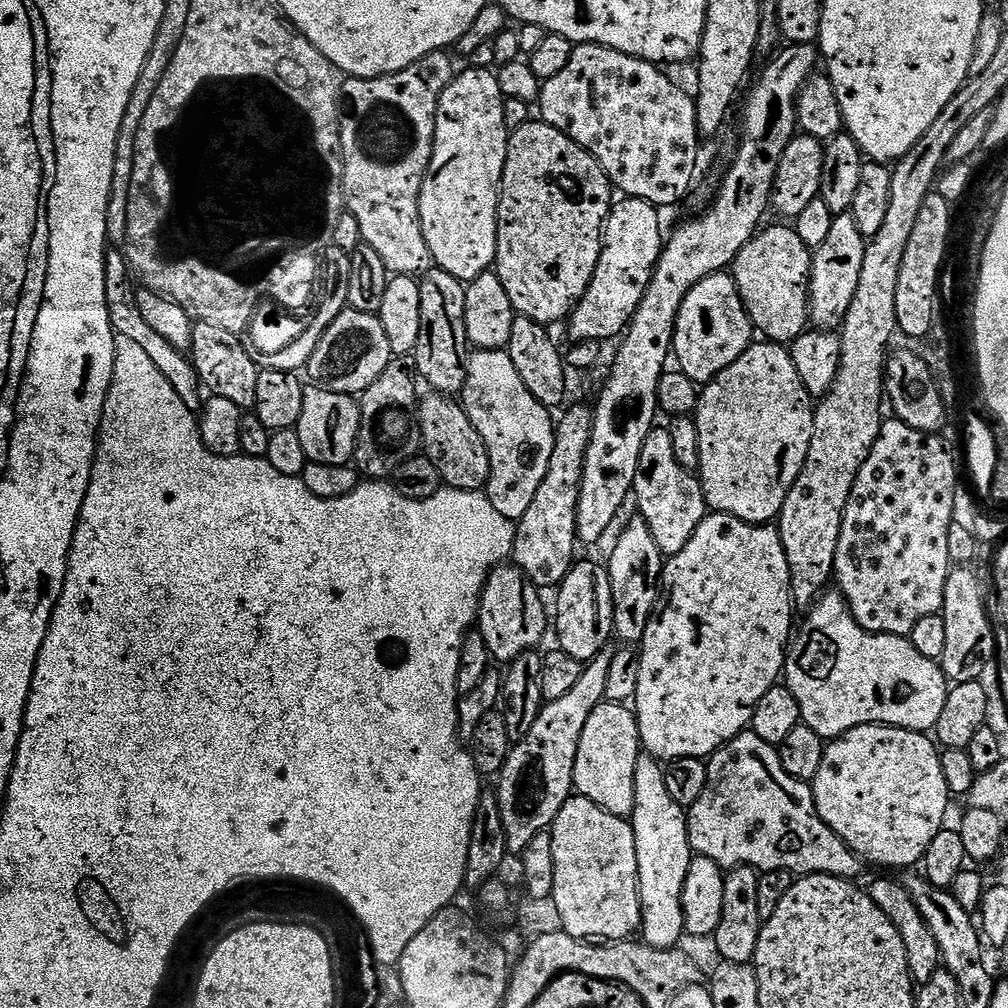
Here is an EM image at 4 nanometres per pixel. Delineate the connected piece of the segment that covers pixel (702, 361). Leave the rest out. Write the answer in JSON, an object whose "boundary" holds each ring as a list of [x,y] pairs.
{"boundary":[[[717,274],[700,280],[684,295],[676,319],[676,333],[672,339],[674,360],[679,371],[703,386],[741,356],[753,343],[754,325],[740,301],[740,291],[731,275]]]}

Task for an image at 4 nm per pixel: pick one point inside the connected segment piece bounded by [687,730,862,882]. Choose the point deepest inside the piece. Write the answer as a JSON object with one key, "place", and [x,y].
{"place":[752,813]}

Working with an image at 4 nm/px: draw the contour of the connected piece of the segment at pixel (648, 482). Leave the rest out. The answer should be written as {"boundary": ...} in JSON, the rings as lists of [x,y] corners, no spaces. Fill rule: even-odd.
{"boundary":[[[654,426],[646,435],[638,462],[634,500],[640,507],[639,515],[648,523],[650,534],[665,557],[678,554],[702,523],[706,515],[704,491],[699,479],[683,468],[674,454],[674,442],[667,427]]]}

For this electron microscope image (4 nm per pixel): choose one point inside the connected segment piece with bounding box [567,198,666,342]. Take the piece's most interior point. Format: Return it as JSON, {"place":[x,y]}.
{"place":[632,245]}

